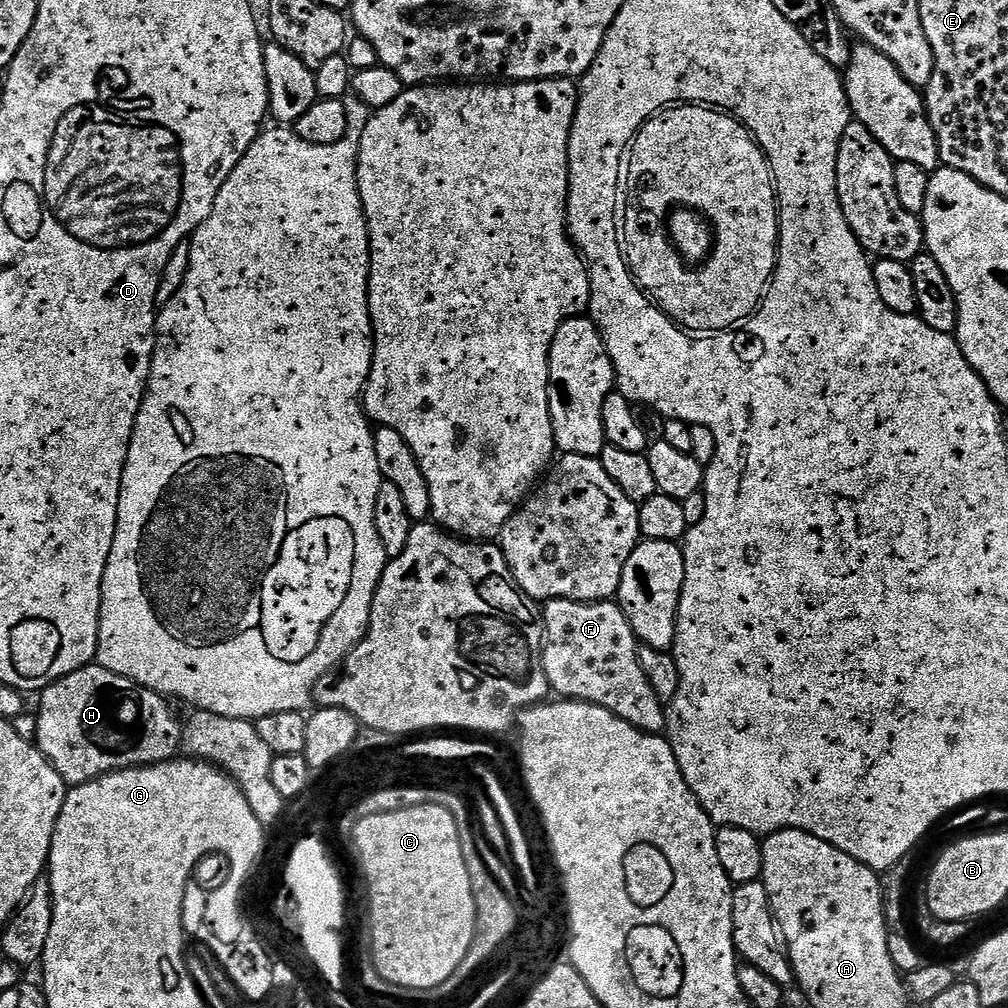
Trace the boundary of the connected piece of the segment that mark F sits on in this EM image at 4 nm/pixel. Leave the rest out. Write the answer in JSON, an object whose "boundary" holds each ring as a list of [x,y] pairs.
{"boundary":[[[550,600],[543,605],[544,669],[548,687],[557,697],[565,700],[585,700],[597,704],[610,714],[630,722],[643,732],[660,734],[666,728],[666,708],[654,694],[646,674],[642,674],[642,662],[638,662],[638,641],[626,614],[619,603],[612,600],[595,600],[593,604],[577,600]]]}

